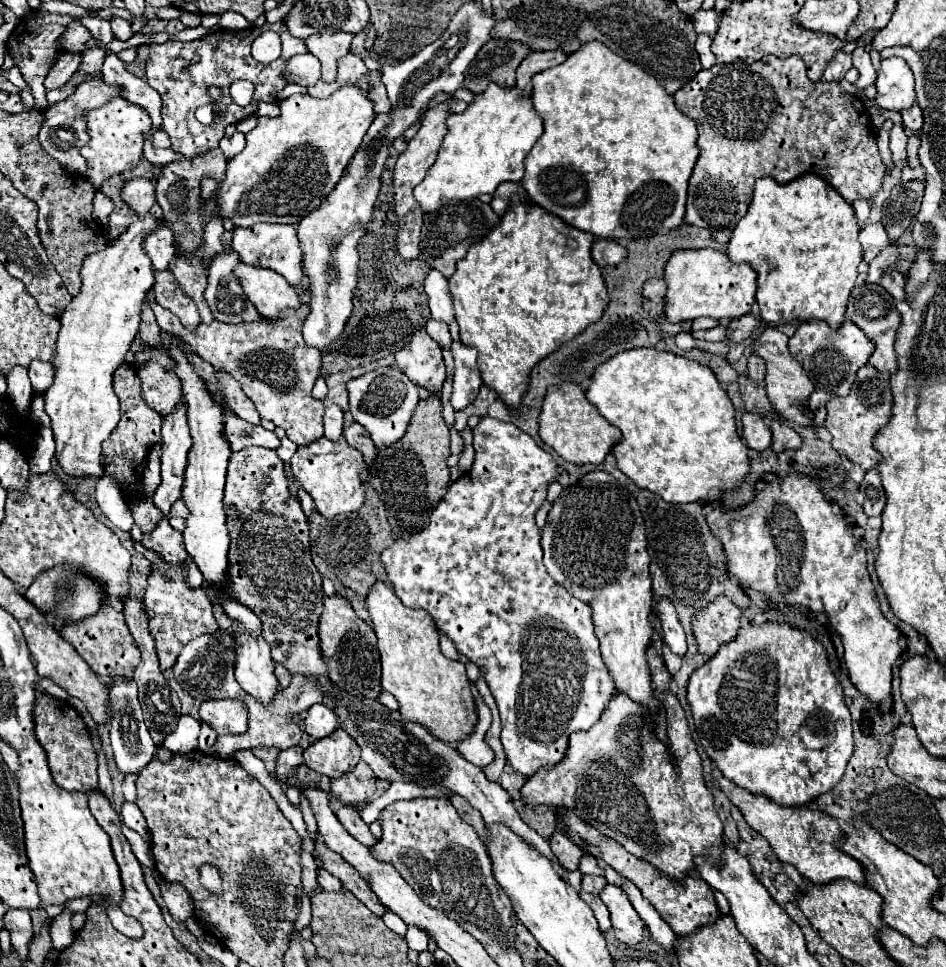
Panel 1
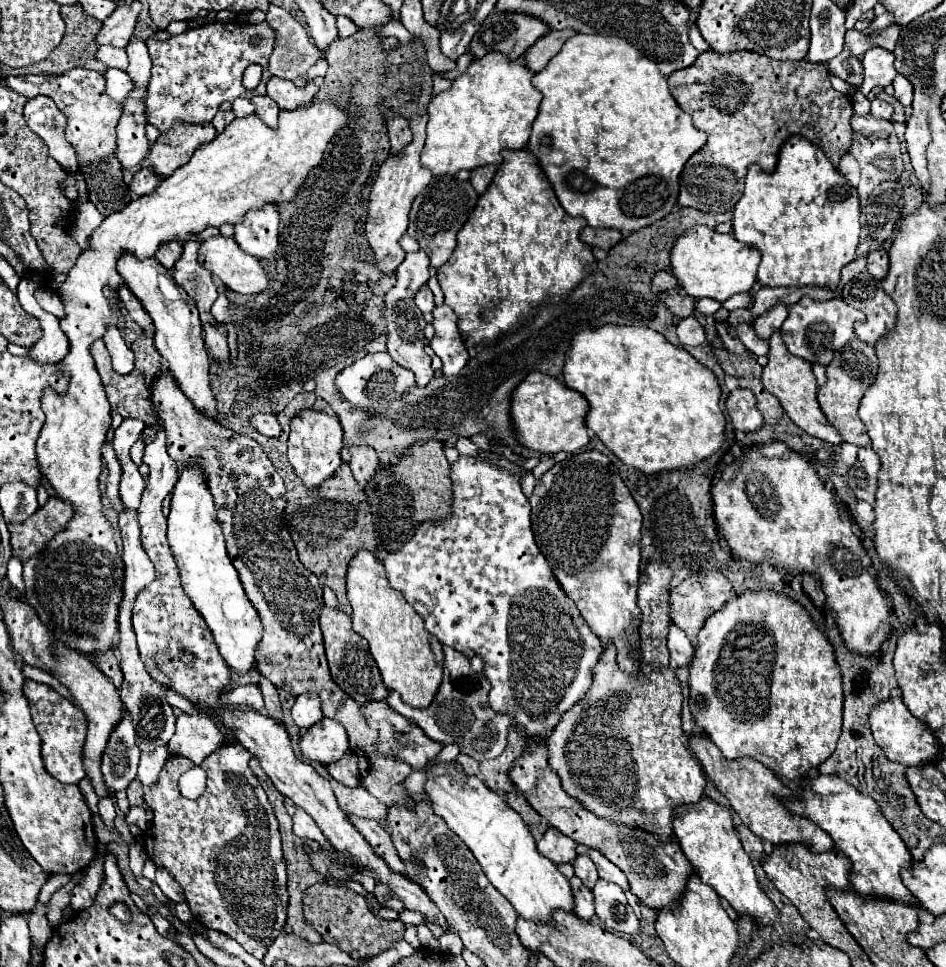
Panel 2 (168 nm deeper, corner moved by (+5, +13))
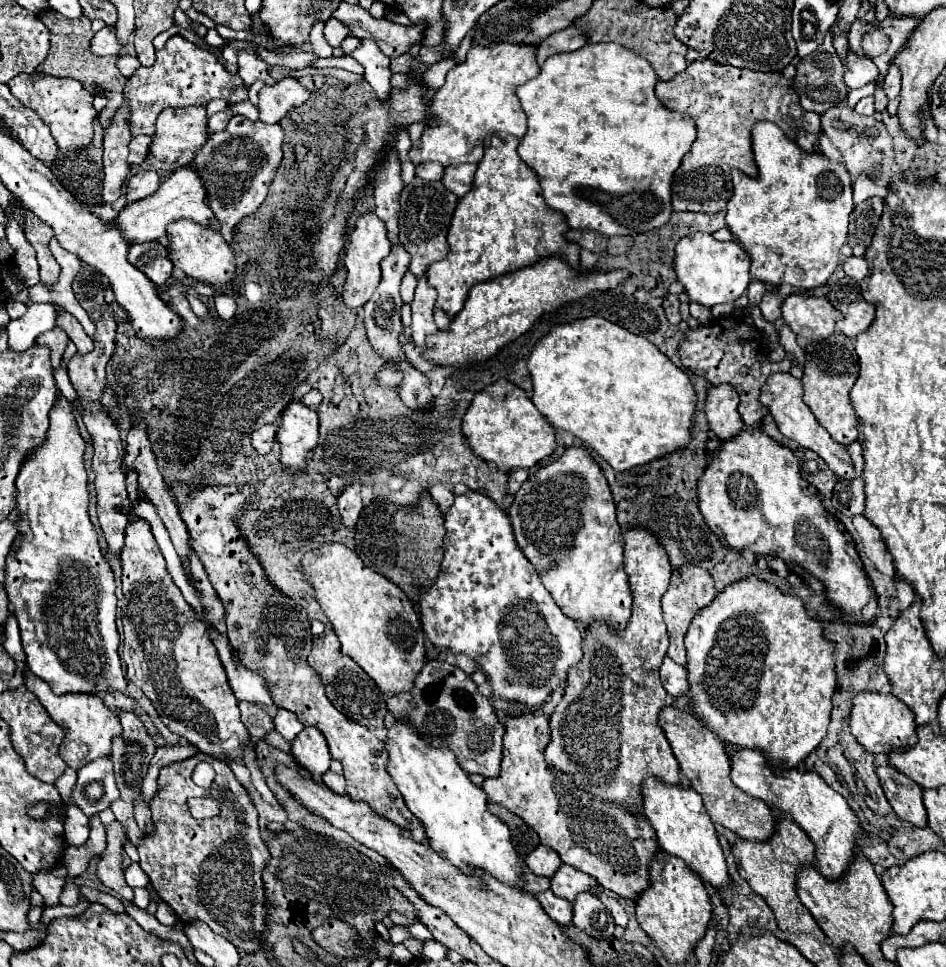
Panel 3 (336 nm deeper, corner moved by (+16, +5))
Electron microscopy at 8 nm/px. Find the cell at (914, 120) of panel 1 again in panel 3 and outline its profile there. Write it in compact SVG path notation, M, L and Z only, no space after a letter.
M890 64L890 70L888 70L886 78L884 78L882 90L886 92L888 100L898 98L898 94L900 94L900 70L898 70L894 64Z

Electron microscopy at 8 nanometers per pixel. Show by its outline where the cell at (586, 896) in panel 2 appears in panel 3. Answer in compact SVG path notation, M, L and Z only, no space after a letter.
M546 890L546 892L538 894L538 902L546 910L546 914L552 920L556 920L558 924L566 926L566 924L572 922L572 904L568 900L562 900L560 896L556 896L552 890Z

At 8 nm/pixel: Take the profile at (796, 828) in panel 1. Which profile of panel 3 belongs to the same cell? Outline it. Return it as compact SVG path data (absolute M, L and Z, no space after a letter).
M666 706L660 712L658 724L662 726L674 750L674 756L680 764L682 774L692 782L692 788L702 796L712 822L722 824L724 828L736 832L744 840L766 842L768 838L772 838L772 834L776 832L776 816L768 804L748 796L738 786L734 786L734 782L730 780L732 762L730 762L730 752L726 744L718 740L714 732L700 726L700 722L692 714L674 710L672 706Z

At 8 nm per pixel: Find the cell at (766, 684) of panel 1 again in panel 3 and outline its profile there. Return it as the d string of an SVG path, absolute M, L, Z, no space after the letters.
M756 576L744 578L740 582L734 582L730 586L724 588L724 592L720 592L714 602L706 608L702 608L692 624L690 630L686 634L686 658L688 658L688 682L690 682L690 690L688 690L688 706L692 710L692 714L698 716L698 720L710 728L722 742L734 746L734 748L748 748L748 750L760 750L766 754L766 758L772 764L784 764L786 768L796 768L800 762L804 762L808 758L810 752L814 752L818 748L818 744L822 742L828 722L830 722L830 712L832 712L832 694L836 690L836 674L834 674L834 646L824 638L822 634L822 624L816 618L810 618L806 614L806 608L802 604L800 598L790 596L790 594L782 594L778 588L774 588L768 582L762 582Z

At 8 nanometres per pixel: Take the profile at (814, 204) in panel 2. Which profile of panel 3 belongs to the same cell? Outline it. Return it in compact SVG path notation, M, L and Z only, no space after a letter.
M758 122L752 128L752 150L758 164L758 178L732 170L734 194L728 202L726 224L752 260L750 276L770 286L790 284L810 290L828 282L840 264L840 248L848 238L848 218L852 212L852 182L844 162L832 162L824 154L808 154L798 148L774 122Z

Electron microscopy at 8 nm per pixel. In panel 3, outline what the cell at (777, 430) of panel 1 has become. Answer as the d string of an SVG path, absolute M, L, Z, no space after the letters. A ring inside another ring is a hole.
M718 318L714 320L718 324L712 326L698 326L696 330L688 330L682 336L680 342L680 358L682 364L696 376L704 376L710 384L730 384L738 396L740 396L740 406L738 412L744 420L746 426L754 428L760 426L760 422L764 420L764 416L768 414L766 406L760 404L758 396L760 396L760 388L764 386L766 378L772 372L788 372L792 362L788 358L784 358L778 364L772 364L766 360L766 348L762 344L762 336L756 328L750 328L744 320L738 318ZM744 322L744 324L740 324ZM748 366L750 372L748 374L740 374L740 368Z

